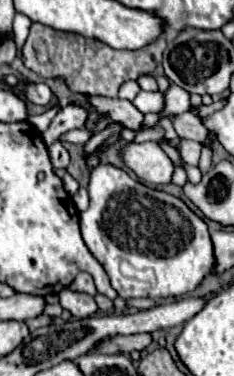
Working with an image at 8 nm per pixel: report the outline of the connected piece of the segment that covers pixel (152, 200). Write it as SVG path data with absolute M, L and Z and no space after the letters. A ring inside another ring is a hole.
M112 165L96 167L96 173L90 175L88 191L90 207L80 213L82 237L88 249L106 269L110 283L120 297L182 297L192 293L202 283L202 279L214 269L216 259L212 239L208 235L208 225L194 211L190 211L182 199L156 189L148 189L140 181L132 179L126 171L116 169ZM124 265L128 265L134 271L126 271Z

